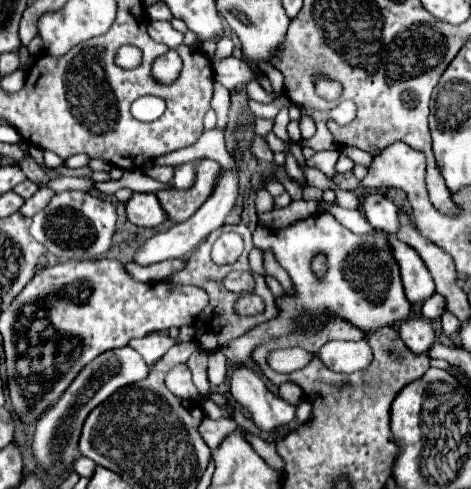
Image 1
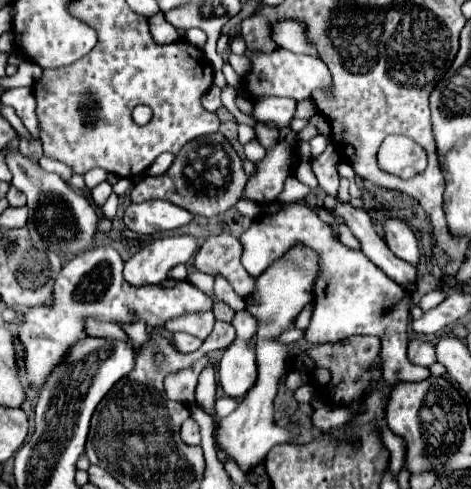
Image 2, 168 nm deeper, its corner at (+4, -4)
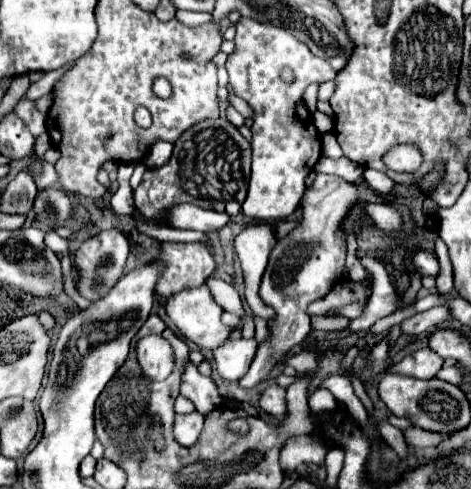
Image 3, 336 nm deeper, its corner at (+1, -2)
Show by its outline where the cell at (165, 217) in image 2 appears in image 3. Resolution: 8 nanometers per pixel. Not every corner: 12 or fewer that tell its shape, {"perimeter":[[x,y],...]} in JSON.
{"perimeter":[[194,204],[174,206],[168,226],[218,232],[230,216]]}

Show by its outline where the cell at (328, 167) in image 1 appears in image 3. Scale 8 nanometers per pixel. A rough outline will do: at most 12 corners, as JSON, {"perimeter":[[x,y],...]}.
{"perimeter":[[322,156],[316,170],[356,182],[364,172],[350,158]]}

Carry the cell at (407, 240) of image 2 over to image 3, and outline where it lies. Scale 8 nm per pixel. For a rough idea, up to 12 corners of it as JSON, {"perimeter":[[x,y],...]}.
{"perimeter":[[416,252],[412,264],[426,276],[438,276],[440,264],[432,252]]}

